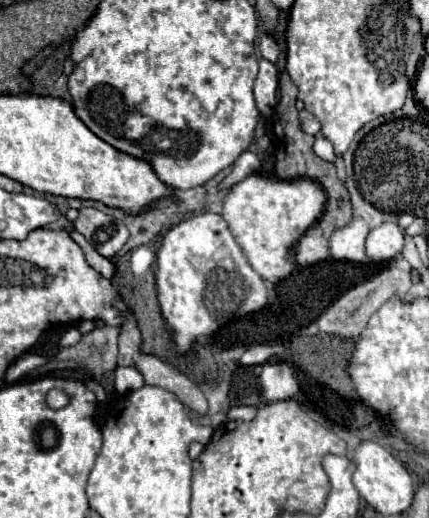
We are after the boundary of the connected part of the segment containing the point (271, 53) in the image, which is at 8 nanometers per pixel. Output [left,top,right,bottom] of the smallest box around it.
[260,35,278,63]

